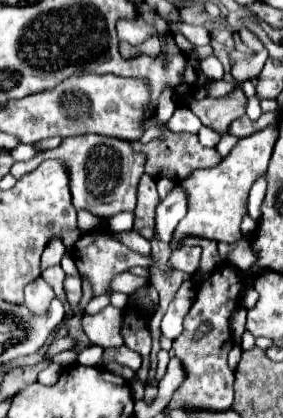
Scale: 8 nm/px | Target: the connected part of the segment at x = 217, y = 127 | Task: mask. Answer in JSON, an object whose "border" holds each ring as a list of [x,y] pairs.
{"border":[[[238,88],[234,94],[228,94],[224,98],[208,96],[204,100],[194,100],[190,110],[200,118],[202,126],[208,126],[224,136],[228,134],[228,126],[232,124],[232,120],[246,112],[246,98],[244,92]]]}

